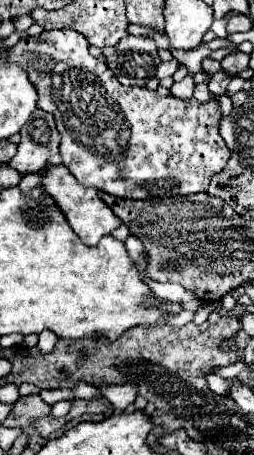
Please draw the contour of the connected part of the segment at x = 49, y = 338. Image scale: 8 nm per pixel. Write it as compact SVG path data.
M45 329L45 331L41 331L41 333L39 333L39 343L37 343L37 347L39 347L43 353L53 351L53 345L57 343L57 339L59 339L59 337L57 337L53 331Z

